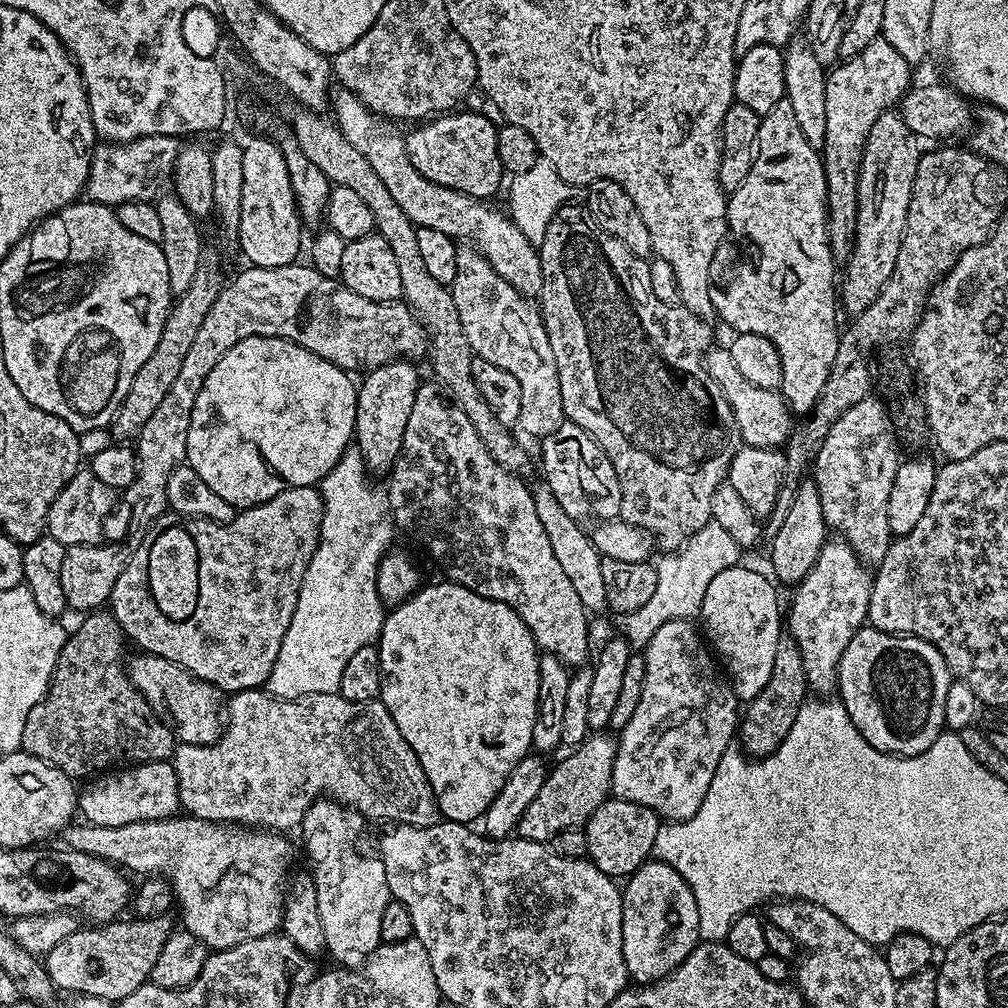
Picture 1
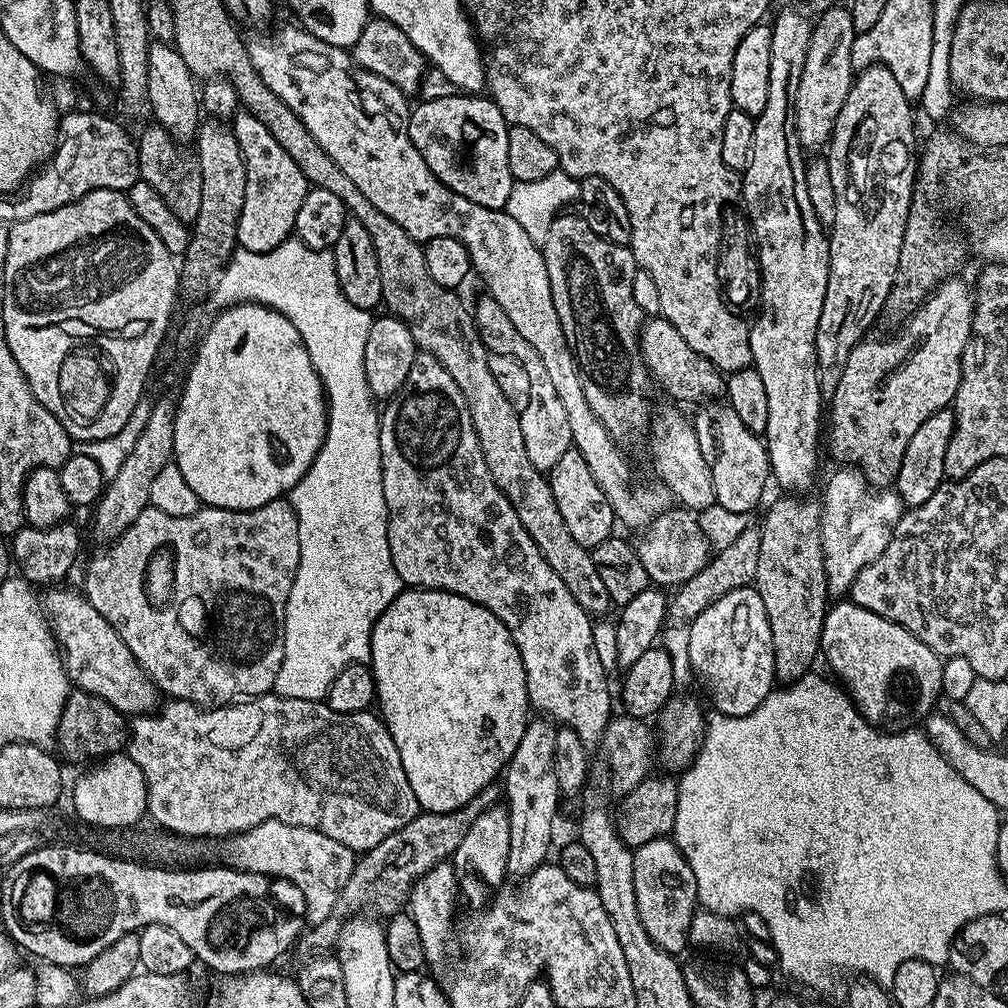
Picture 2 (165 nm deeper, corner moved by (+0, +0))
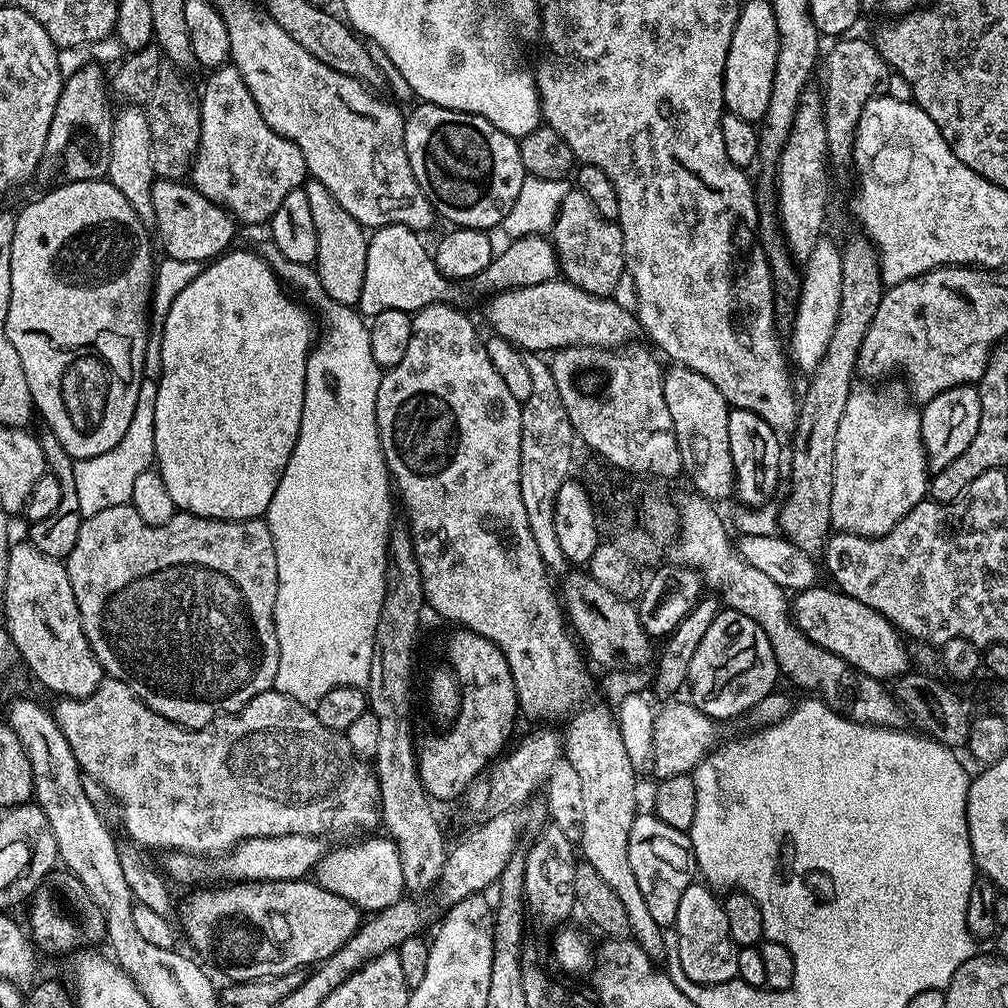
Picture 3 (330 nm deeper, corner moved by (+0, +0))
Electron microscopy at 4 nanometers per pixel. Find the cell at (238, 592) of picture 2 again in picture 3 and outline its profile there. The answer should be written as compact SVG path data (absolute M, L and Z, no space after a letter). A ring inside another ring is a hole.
M131 503L111 506L85 519L84 525L78 530L78 542L74 542L74 550L70 550L68 555L66 567L70 574L70 586L74 586L74 598L78 602L82 618L82 630L105 673L113 680L126 682L126 686L130 686L130 690L143 704L150 706L150 710L162 714L170 722L181 724L189 730L205 728L217 716L239 712L248 705L250 698L269 691L275 685L280 653L274 622L274 602L278 594L278 562L267 519L207 520L201 516L177 514L162 526L150 526L142 522L138 510L134 510Z

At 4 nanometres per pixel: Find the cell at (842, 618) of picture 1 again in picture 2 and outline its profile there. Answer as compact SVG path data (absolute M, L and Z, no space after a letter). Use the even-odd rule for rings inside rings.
M840 466L837 469L824 488L820 506L822 558L829 593L848 594L852 591L854 578L858 578L861 570L874 562L874 558L878 558L886 546L890 546L892 531L906 509L896 491L891 487L876 487L860 473L859 468Z

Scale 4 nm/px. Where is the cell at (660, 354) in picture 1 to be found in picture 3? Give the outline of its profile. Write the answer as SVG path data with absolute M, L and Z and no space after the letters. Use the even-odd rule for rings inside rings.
M570 190L562 198L562 206L550 233L550 241L556 249L559 271L563 279L592 295L611 297L618 286L618 278L624 267L624 239L619 223L602 218L594 202L579 190Z

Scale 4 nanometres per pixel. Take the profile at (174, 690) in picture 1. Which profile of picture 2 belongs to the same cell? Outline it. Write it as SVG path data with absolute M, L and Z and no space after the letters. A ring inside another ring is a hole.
M52 586L42 596L42 611L56 638L56 646L69 681L76 684L81 693L105 700L120 713L135 718L156 711L162 700L162 693L156 683L142 670L142 666L130 654L126 642L94 610L94 606L81 591L72 586Z

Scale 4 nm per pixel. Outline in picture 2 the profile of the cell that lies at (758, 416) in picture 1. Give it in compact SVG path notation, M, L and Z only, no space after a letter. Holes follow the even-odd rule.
M651 317L645 321L640 331L640 355L651 377L657 383L660 382L670 397L680 402L696 404L705 398L719 397L716 395L721 395L725 389L723 373L709 359L691 349L678 330L664 317Z

